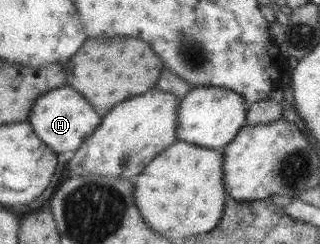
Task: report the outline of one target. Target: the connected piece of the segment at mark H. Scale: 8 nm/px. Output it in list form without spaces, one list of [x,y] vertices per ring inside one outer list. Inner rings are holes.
[[[68,85],[51,89],[41,97],[37,97],[35,103],[30,107],[28,116],[27,123],[35,130],[35,135],[58,154],[76,152],[93,131],[98,129],[99,123],[103,121],[92,105],[83,98],[83,95]]]

